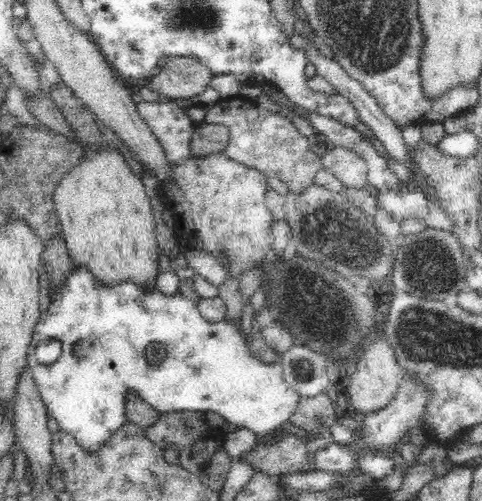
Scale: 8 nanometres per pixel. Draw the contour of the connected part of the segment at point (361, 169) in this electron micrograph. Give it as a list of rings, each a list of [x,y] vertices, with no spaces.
[[[336,146],[323,154],[322,166],[343,183],[343,188],[365,190],[368,169],[366,159],[361,154],[355,154],[347,147]]]

